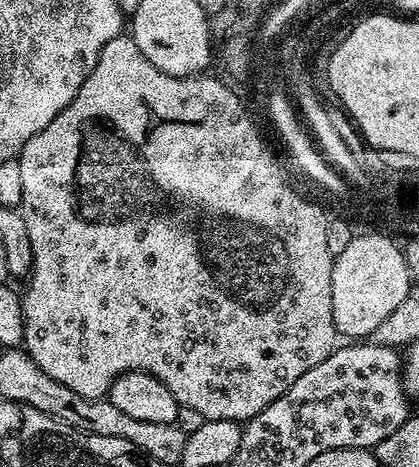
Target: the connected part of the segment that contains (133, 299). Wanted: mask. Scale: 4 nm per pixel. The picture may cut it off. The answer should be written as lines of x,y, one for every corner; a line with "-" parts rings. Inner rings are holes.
120,36
109,40
109,44
105,44
105,48
101,48
93,72
89,72
85,84
81,84
75,99
54,120
45,124
45,128
41,128
41,132
37,132
37,136
29,139
25,148
19,154
17,160
21,164
22,184
25,191
21,213
25,220
25,228
29,232
29,244
33,244
33,264
29,271
31,283
28,284
27,291
24,289
21,294
23,300
22,349
39,365
43,372
53,376
53,380
65,384
65,388
73,388
73,392
77,392
77,396
106,399
111,386
122,374
129,370
144,370
157,380
161,380
161,384
165,384
165,388
169,388
169,392
173,392
173,396
179,401
180,406
194,408
196,412
201,412
204,420
208,422
229,420
230,422
243,424
246,423
247,419
257,416
257,412
269,408
269,404
273,404
273,400
282,396
290,386
297,384
297,380
301,376
305,376
305,372
309,372
309,368
317,368
317,364
321,364
321,360
328,358
337,349
337,341
335,342
337,331
333,324
333,290
319,290
319,288
313,290
313,288
303,288
303,284
297,284
297,282
311,282
311,280
297,274
299,272
299,252
297,250
287,250
289,248
287,242
291,242
287,238
287,236
291,236
289,228
287,228
289,224
283,222
283,218
287,214
281,214
281,210
279,210
281,206
273,206
273,198
265,198
265,188
253,188
253,182
249,182
249,170
241,170
241,154
237,154
237,134
261,133
260,127
251,119
250,112
243,106
246,106
244,99
233,96
228,88
217,85
213,76
196,76
194,78
169,76
158,70
143,55
141,48
137,48
134,38
-
227,134
233,134
233,142
227,140

